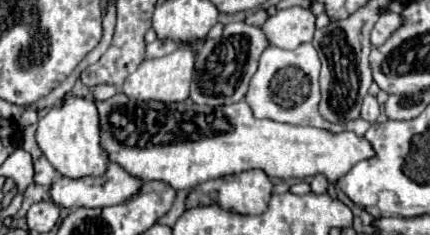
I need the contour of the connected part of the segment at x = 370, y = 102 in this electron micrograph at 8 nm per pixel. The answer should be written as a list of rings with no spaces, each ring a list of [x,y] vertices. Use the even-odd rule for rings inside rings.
[[[367,96],[363,102],[363,108],[361,108],[361,118],[373,124],[377,120],[377,116],[379,116],[379,104],[373,96]]]

